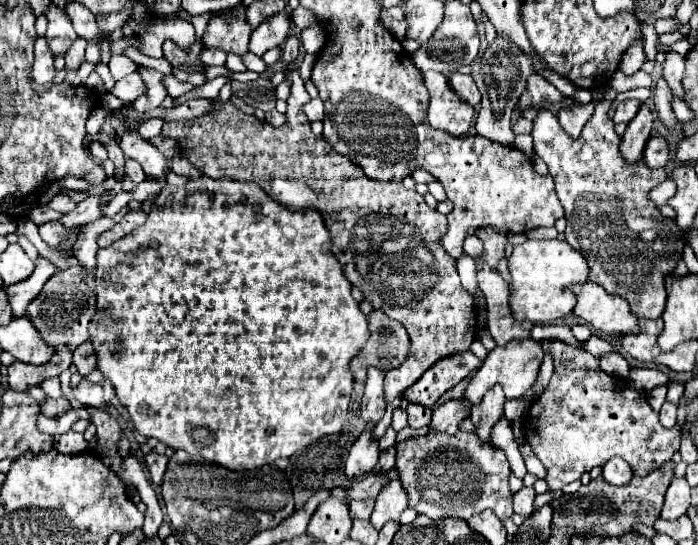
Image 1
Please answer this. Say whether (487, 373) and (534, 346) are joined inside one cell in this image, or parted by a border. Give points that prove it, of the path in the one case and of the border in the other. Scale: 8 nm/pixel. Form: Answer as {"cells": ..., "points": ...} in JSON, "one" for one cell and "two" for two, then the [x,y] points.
{"cells":"one","points":[[492,361]]}

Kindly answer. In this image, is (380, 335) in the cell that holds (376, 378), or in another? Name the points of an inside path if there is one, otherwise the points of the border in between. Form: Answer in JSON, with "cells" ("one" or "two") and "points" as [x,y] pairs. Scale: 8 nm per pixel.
{"cells":"two","points":[[365,384],[366,378],[368,377],[368,370],[371,367],[380,368],[381,371],[385,372]]}

